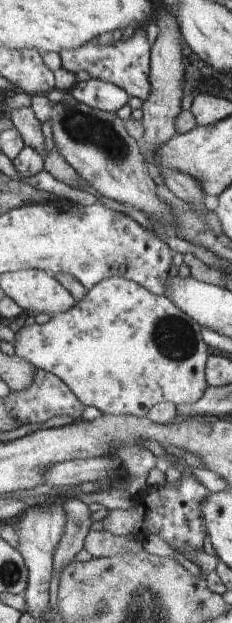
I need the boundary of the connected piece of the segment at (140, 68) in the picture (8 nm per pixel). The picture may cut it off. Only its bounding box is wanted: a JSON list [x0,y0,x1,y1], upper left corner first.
[60,27,152,101]

